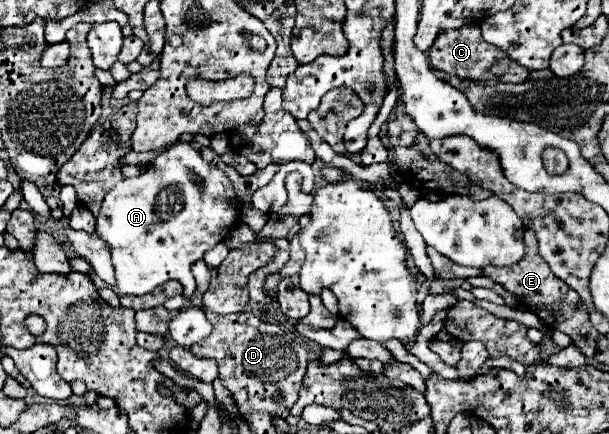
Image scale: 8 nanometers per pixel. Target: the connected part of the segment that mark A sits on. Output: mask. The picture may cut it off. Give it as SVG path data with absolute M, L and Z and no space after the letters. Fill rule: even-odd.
M176 142L168 150L156 156L156 166L148 166L146 172L142 172L138 178L124 178L118 182L104 198L100 214L96 218L96 234L108 244L112 252L112 262L116 270L116 292L118 294L146 294L154 286L164 284L166 280L178 280L184 286L184 306L180 308L180 314L170 324L170 336L176 344L190 348L192 344L204 340L212 332L212 324L204 316L201 309L192 304L192 294L197 284L190 272L190 266L200 260L205 252L214 248L218 242L222 242L228 232L238 224L240 214L240 200L234 192L234 186L226 172L216 168L214 164L208 164L196 148L192 148L188 142ZM192 174L202 182L202 186L196 184Z

